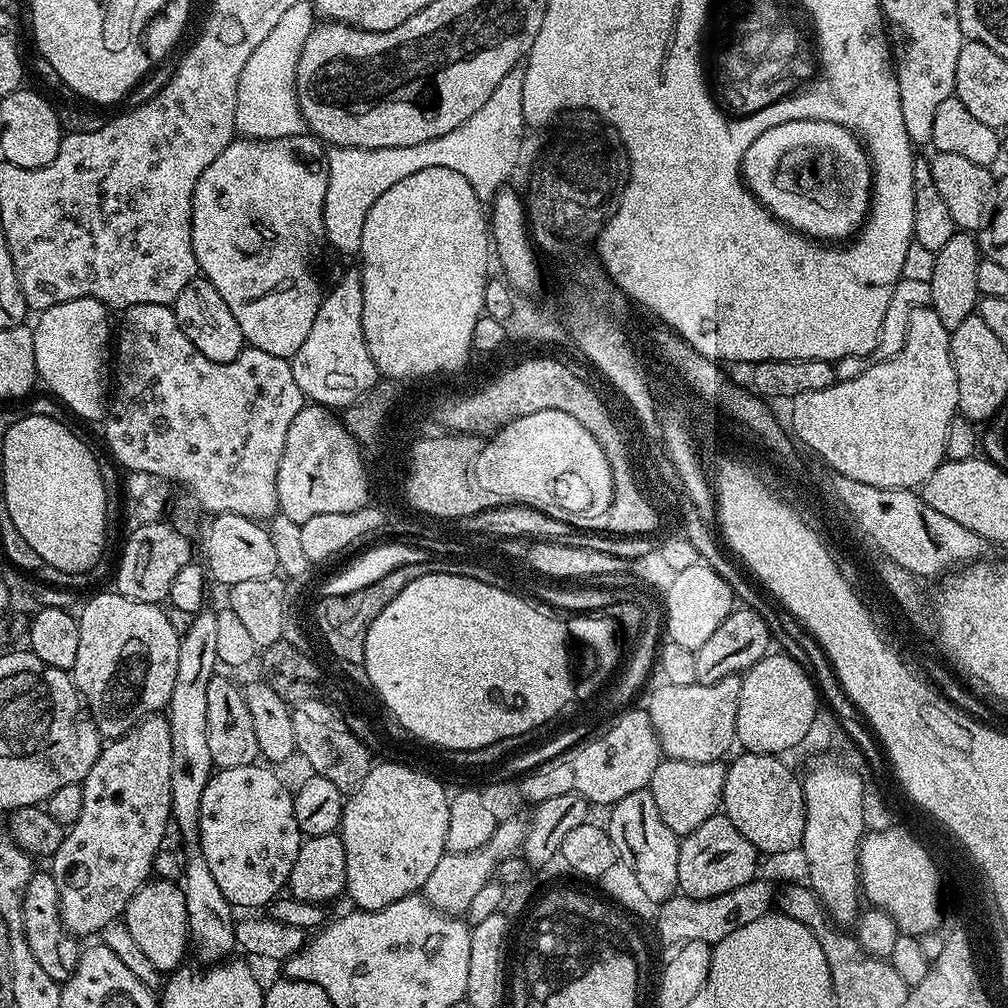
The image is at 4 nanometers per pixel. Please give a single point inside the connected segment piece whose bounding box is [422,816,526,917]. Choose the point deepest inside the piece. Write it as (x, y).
(452, 885)

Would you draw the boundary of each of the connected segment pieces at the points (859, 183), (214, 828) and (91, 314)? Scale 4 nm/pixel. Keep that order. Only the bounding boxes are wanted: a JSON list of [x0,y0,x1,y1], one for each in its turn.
[[744,120,872,242],[202,762,302,910],[32,298,114,421]]

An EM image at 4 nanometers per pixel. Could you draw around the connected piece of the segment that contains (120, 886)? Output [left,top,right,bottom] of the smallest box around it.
[50,714,172,938]

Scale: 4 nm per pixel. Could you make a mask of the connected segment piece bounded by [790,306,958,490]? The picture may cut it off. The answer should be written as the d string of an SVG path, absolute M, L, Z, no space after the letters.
M919 308L910 314L906 342L898 354L886 362L872 364L858 378L842 380L826 390L814 390L791 397L791 431L801 445L817 452L836 476L845 476L866 486L919 489L938 470L946 457L946 430L958 415L958 378L950 354L950 330L931 308Z

